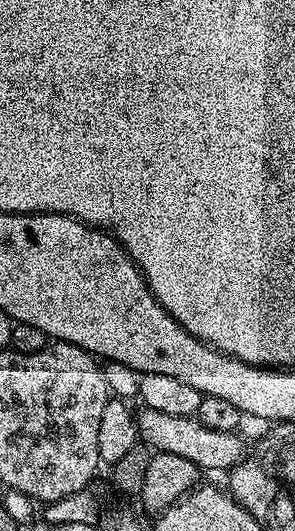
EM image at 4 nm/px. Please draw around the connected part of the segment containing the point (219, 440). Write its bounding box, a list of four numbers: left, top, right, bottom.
[135,406,249,472]

